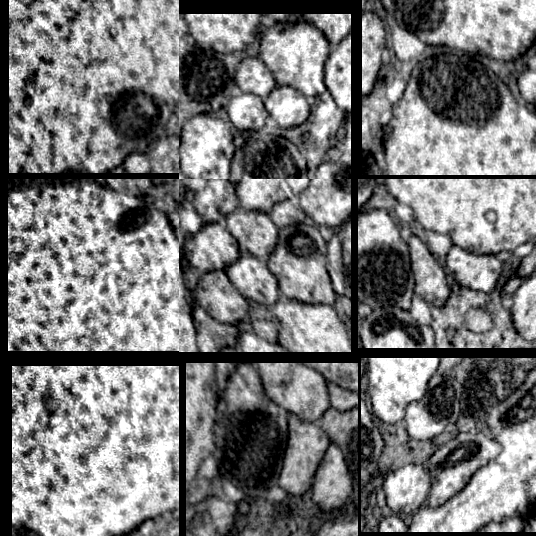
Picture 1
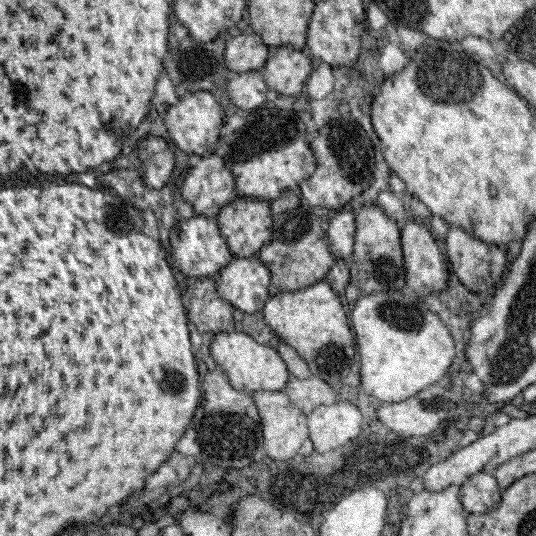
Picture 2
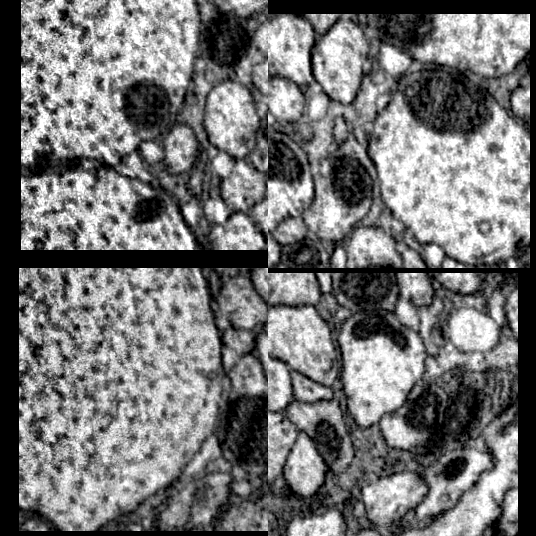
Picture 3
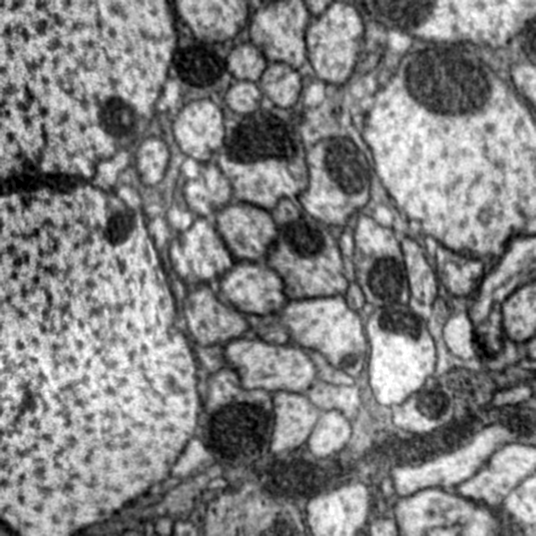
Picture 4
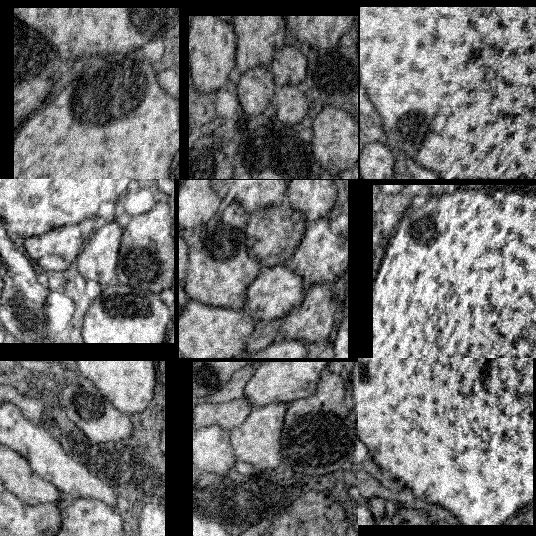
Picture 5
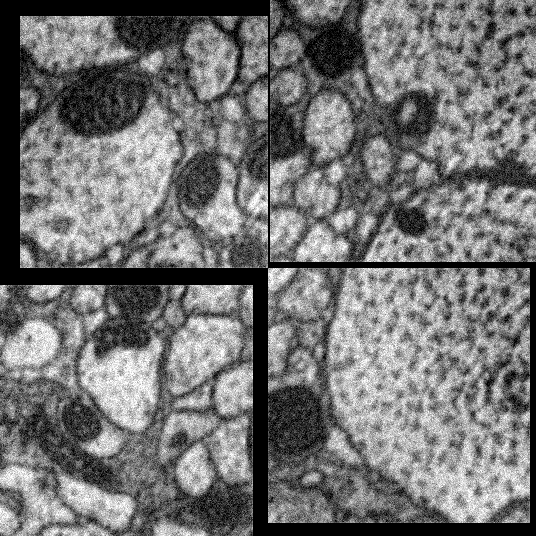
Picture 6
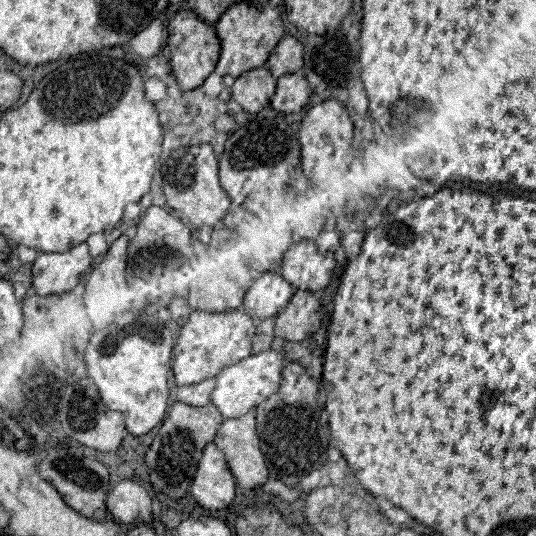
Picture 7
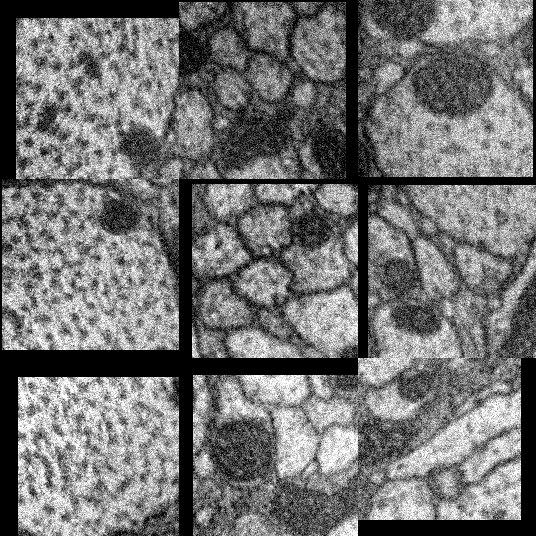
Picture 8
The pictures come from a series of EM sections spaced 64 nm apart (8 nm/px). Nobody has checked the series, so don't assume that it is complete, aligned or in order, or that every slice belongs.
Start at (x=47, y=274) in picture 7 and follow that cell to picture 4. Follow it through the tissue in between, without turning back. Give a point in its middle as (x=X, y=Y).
(x=460, y=275)

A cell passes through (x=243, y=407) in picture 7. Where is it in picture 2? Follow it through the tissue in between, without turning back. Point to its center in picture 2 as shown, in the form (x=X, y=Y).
(x=251, y=368)

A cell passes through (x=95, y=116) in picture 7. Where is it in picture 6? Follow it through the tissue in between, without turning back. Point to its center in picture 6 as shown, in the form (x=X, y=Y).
(x=86, y=175)

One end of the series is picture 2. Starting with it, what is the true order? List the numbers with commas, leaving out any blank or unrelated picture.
2, 8, 5, 4, 6, 3, 1, 7

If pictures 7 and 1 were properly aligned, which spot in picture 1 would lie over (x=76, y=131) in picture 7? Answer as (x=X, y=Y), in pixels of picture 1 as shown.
(x=470, y=137)

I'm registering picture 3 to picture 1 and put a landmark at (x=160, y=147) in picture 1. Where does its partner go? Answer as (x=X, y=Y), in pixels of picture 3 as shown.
(x=172, y=137)

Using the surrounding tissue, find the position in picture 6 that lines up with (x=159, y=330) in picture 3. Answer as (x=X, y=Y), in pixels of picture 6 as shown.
(x=387, y=322)

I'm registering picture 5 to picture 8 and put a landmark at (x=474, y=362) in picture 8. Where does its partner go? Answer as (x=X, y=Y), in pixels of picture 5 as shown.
(x=34, y=373)

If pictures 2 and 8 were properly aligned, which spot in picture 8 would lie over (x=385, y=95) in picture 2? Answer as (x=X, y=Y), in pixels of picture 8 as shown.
(x=380, y=104)

